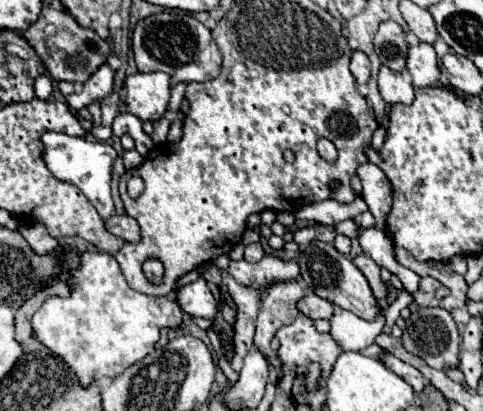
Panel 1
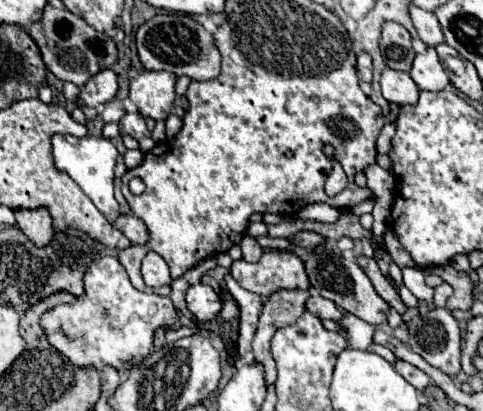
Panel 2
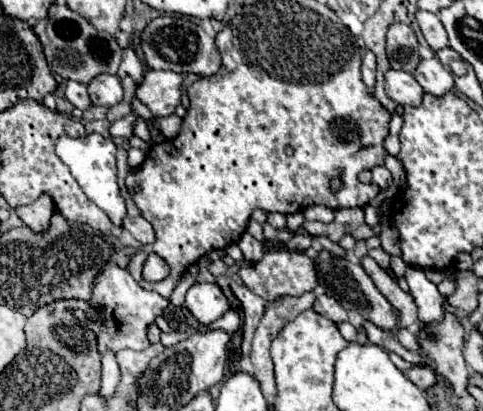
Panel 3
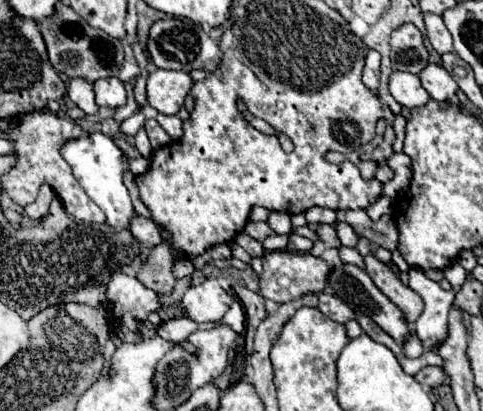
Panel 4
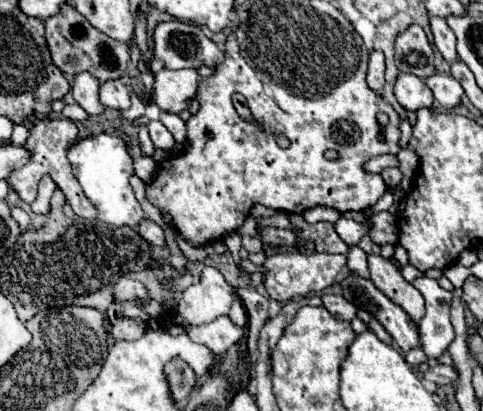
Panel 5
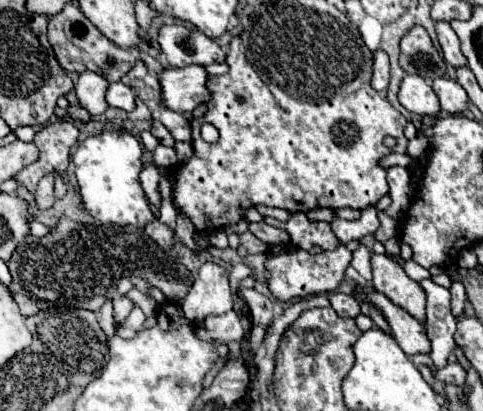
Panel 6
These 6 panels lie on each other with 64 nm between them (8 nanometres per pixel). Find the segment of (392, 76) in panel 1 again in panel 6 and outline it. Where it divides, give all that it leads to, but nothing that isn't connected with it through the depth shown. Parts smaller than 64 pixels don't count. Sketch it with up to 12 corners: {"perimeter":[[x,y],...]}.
{"perimeter":[[406,74],[400,104],[418,116],[438,116],[440,100],[432,86]]}

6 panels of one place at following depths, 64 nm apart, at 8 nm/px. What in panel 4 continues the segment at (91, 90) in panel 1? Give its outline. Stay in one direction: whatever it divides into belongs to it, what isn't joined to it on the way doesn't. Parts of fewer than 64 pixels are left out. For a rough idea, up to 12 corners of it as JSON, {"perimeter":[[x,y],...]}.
{"perimeter":[[118,78],[96,80],[96,104],[118,108],[126,90]]}

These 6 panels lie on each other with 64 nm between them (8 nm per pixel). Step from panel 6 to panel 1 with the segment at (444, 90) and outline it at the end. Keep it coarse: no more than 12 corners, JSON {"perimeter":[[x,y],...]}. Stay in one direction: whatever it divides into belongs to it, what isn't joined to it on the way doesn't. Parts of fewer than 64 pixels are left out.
{"perimeter":[[430,44],[410,46],[408,72],[414,86],[442,86]]}

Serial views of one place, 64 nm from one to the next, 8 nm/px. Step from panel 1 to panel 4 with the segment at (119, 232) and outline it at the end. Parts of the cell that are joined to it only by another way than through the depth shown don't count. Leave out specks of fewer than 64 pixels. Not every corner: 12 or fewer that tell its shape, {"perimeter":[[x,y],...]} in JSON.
{"perimeter":[[134,218],[130,232],[144,246],[162,242],[158,226],[148,218]]}

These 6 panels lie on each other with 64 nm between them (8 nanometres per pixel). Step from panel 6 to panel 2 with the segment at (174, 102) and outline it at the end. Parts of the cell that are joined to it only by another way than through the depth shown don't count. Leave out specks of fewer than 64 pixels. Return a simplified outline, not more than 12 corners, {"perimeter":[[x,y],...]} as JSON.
{"perimeter":[[140,72],[130,100],[142,116],[166,120],[176,100],[172,72]]}

